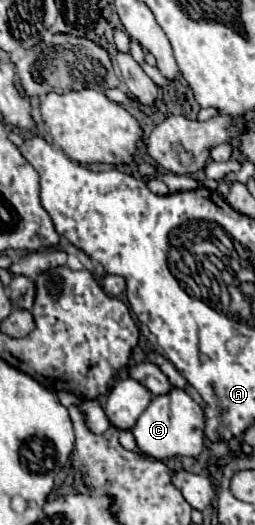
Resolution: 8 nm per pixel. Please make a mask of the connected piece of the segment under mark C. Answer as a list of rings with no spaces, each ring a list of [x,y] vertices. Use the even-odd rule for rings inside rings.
[[[172,388],[166,394],[158,394],[152,398],[146,412],[138,418],[132,428],[138,448],[152,458],[164,460],[172,456],[196,456],[204,444],[204,412],[198,402],[182,388]]]

